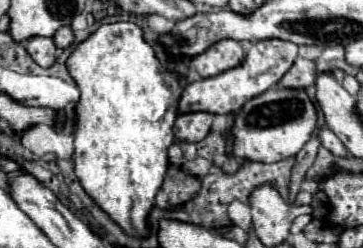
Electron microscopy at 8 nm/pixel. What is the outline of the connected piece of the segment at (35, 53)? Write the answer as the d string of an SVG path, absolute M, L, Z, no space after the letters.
M30 37L24 47L40 67L50 67L56 61L56 45L50 37Z

